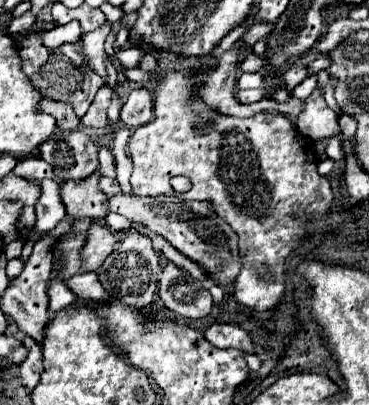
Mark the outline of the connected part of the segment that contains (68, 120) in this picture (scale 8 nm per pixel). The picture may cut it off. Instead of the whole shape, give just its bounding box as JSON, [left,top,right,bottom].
[36,98,80,130]

